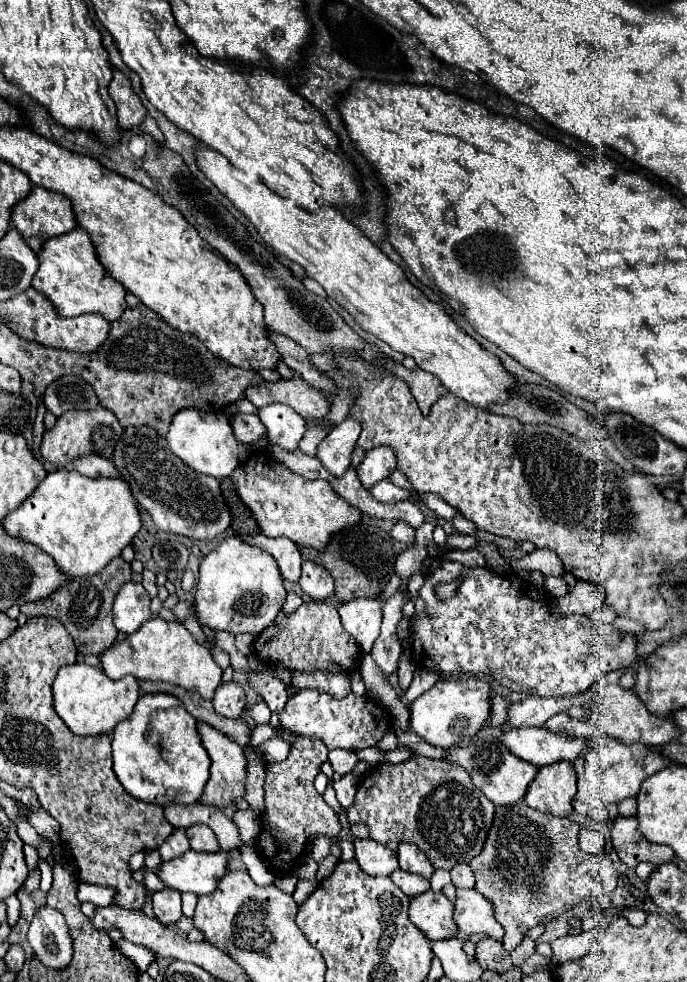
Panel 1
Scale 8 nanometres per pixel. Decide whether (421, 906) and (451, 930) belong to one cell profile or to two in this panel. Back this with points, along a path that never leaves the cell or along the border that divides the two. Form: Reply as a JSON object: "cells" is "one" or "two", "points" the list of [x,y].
{"cells":"one","points":[[430,911],[436,930]]}

